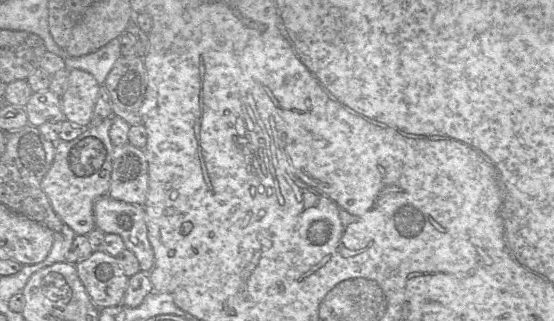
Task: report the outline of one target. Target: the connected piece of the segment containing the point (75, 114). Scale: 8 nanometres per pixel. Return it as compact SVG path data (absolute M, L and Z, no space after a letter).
M80 69L69 71L67 89L60 97L66 121L80 127L91 125L100 86L89 72Z

